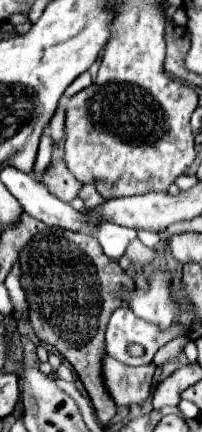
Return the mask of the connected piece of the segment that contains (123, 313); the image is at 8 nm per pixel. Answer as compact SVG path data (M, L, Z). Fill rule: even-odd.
M117 308L109 320L107 326L107 354L121 360L129 366L141 366L149 364L155 356L155 352L179 336L181 326L171 326L169 330L161 332L159 328L145 324L141 318L137 318L129 308ZM129 344L143 344L145 354L143 356L131 356L127 352Z

